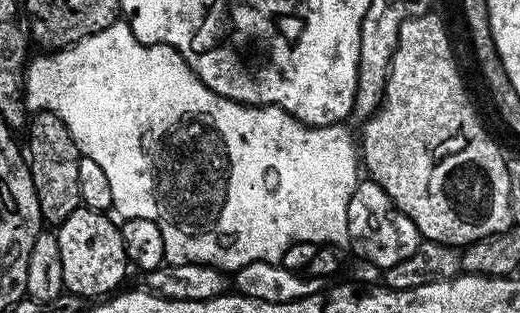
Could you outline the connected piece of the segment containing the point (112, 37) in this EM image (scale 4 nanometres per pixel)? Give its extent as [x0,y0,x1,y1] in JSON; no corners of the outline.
[24,22,360,274]

